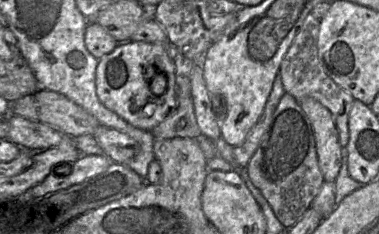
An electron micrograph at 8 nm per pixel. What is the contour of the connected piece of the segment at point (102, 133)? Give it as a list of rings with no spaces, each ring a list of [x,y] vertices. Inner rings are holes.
[[[100,125],[93,136],[111,162],[127,163],[139,152],[139,144],[116,129]]]

